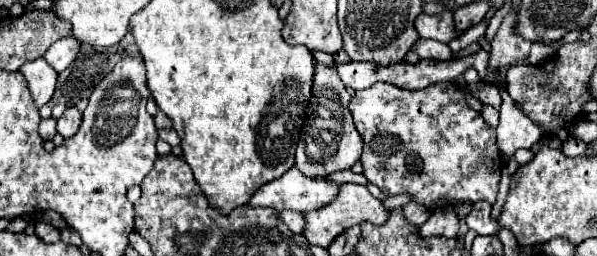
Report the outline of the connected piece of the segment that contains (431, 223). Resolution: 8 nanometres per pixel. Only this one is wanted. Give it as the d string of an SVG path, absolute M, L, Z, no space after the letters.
M446 205L442 209L436 209L432 213L432 217L420 227L420 233L424 237L440 235L440 237L454 239L458 235L458 215L456 215L456 211L450 205Z

